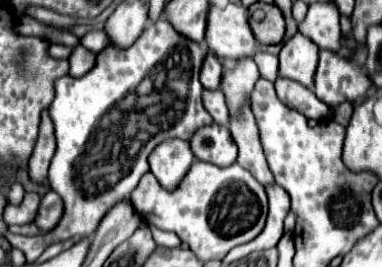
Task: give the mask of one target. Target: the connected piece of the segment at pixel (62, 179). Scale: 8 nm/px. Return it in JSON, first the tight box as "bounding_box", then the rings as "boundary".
{"bounding_box":[42,20,212,250],"boundary":[[[158,20],[154,24],[150,24],[142,36],[126,50],[120,50],[120,48],[104,48],[102,52],[98,52],[96,56],[96,64],[92,70],[88,70],[84,76],[80,78],[70,78],[70,76],[64,76],[64,78],[58,78],[56,80],[56,98],[52,100],[50,104],[50,118],[54,122],[54,128],[56,128],[56,152],[54,152],[54,158],[50,162],[50,168],[48,168],[48,180],[50,180],[50,190],[54,190],[64,202],[64,213],[54,228],[50,230],[48,234],[42,234],[42,242],[44,242],[44,250],[54,244],[54,242],[64,241],[67,239],[74,239],[75,241],[82,240],[82,238],[88,238],[100,224],[102,216],[114,206],[118,204],[122,198],[128,198],[130,192],[136,188],[138,180],[142,178],[142,174],[148,172],[148,154],[160,144],[164,142],[166,138],[182,138],[182,140],[190,140],[192,134],[202,128],[202,126],[208,126],[212,124],[212,116],[206,112],[206,108],[202,106],[202,84],[198,80],[198,74],[200,74],[200,66],[202,66],[202,60],[204,56],[208,54],[206,48],[202,48],[200,44],[194,44],[192,40],[180,36],[170,24],[166,24],[166,20]]]}

